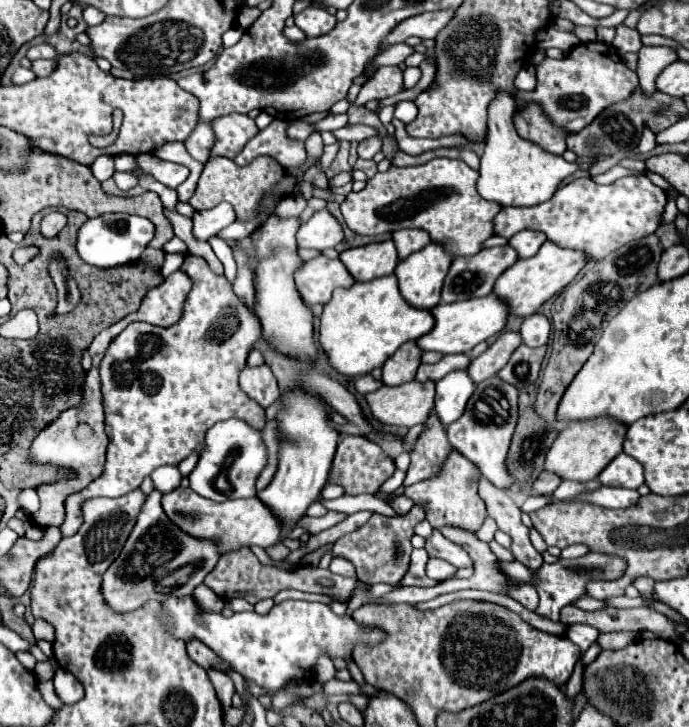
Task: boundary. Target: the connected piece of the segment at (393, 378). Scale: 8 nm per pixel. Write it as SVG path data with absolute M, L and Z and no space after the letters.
M403 343L403 347L399 347L399 351L395 351L395 355L391 355L391 359L387 359L387 363L383 365L383 381L387 385L401 385L413 381L419 365L421 351L417 343Z

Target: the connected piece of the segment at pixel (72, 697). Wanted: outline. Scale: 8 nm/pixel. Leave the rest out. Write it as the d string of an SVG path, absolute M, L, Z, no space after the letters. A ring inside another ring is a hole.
M59 669L55 673L55 691L65 705L77 703L83 697L83 685L79 683L79 679L73 673L69 673L65 669Z

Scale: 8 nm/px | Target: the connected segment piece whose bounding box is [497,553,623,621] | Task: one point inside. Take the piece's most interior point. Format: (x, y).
(559, 584)

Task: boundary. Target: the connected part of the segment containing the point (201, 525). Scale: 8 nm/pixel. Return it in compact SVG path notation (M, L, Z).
M177 487L171 493L163 495L161 505L167 517L183 533L195 539L215 539L215 545L219 547L221 555L229 551L239 551L251 545L259 545L267 549L279 541L279 527L275 523L275 517L267 511L267 507L263 507L263 503L259 503L257 497L217 503L217 501L197 495L191 487Z

